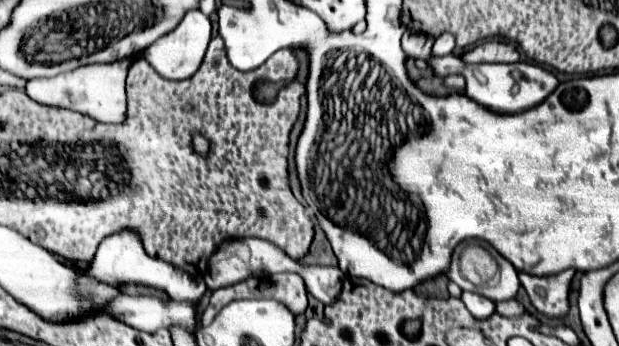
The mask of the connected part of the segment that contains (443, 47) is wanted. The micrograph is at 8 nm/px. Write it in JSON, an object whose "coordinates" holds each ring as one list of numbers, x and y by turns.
{"coordinates":[[442,33,436,43,434,43,434,55,450,55,454,49,454,35,450,33]]}

